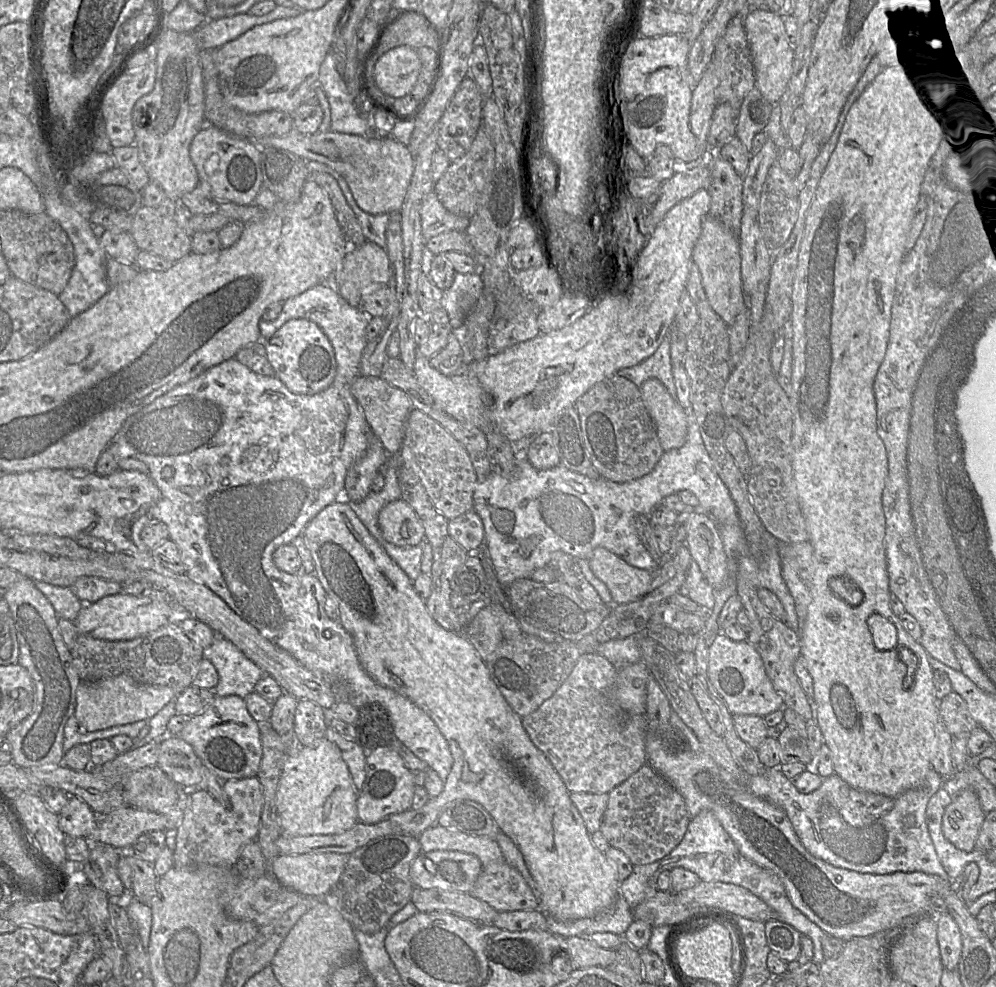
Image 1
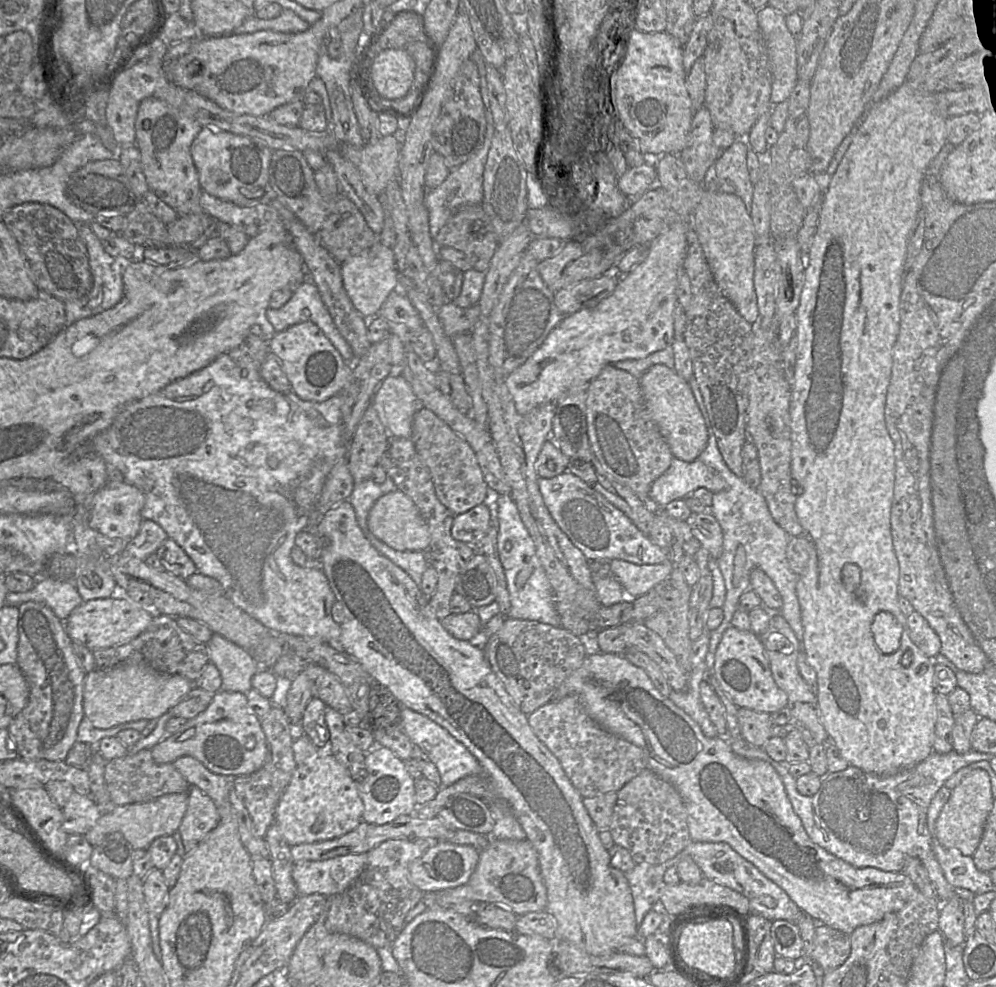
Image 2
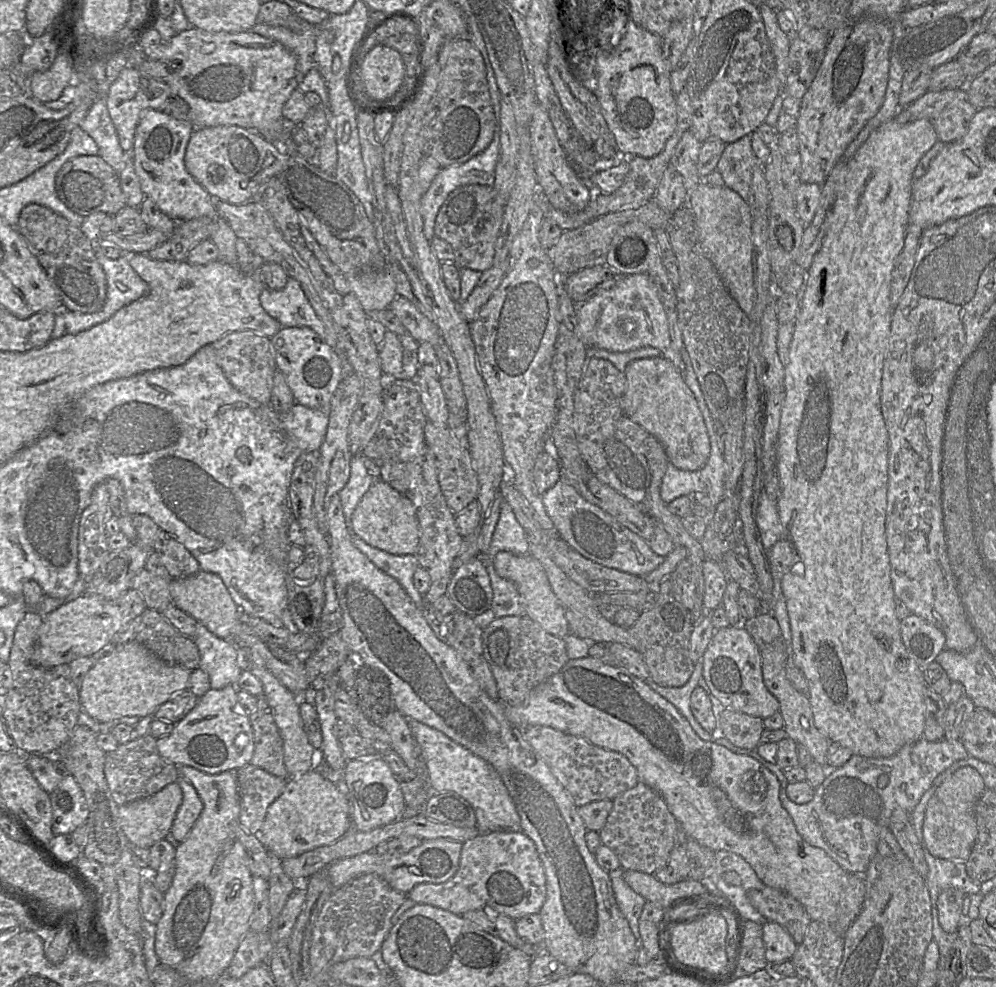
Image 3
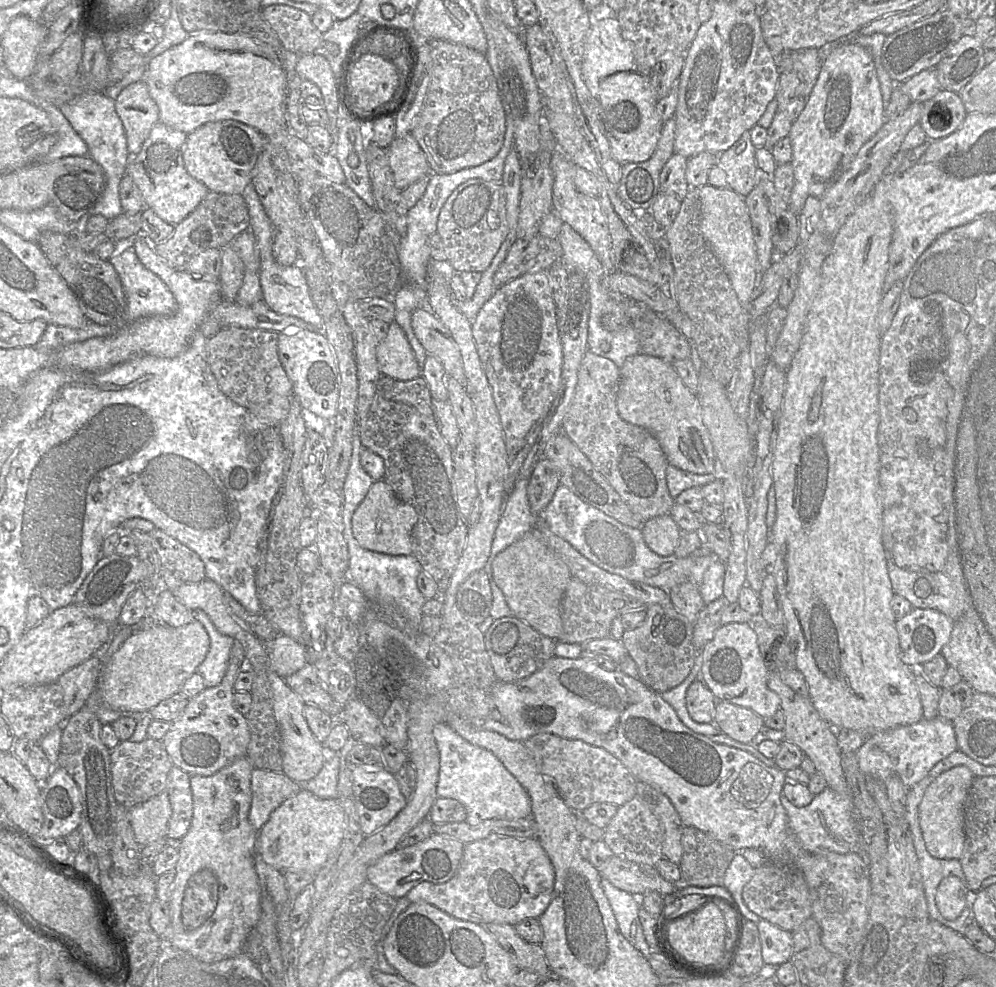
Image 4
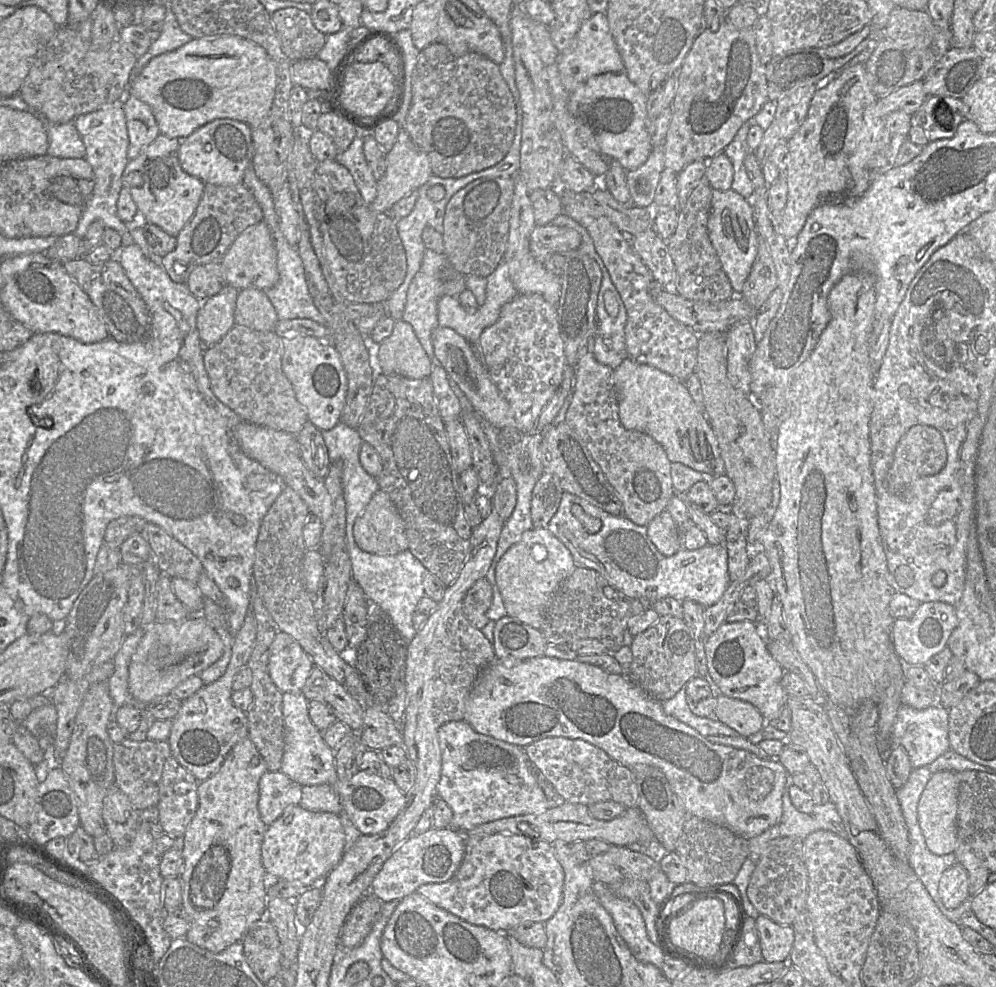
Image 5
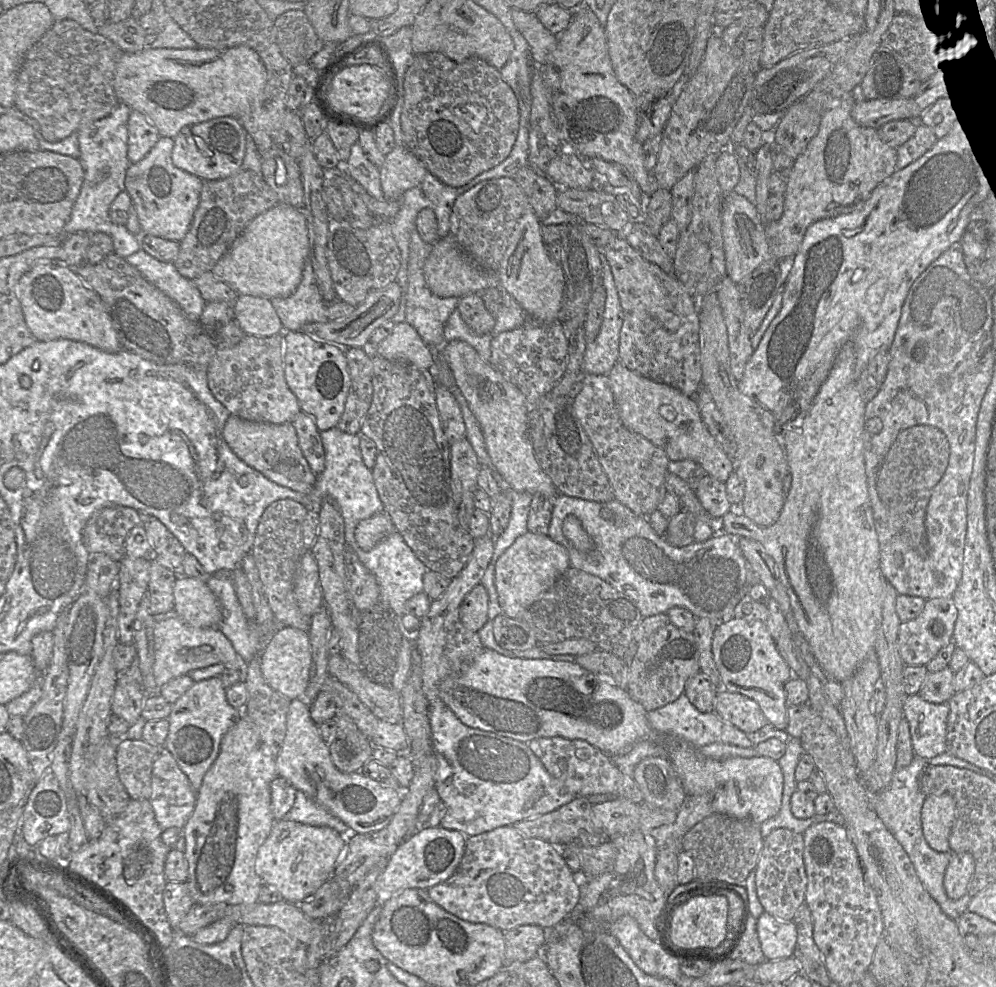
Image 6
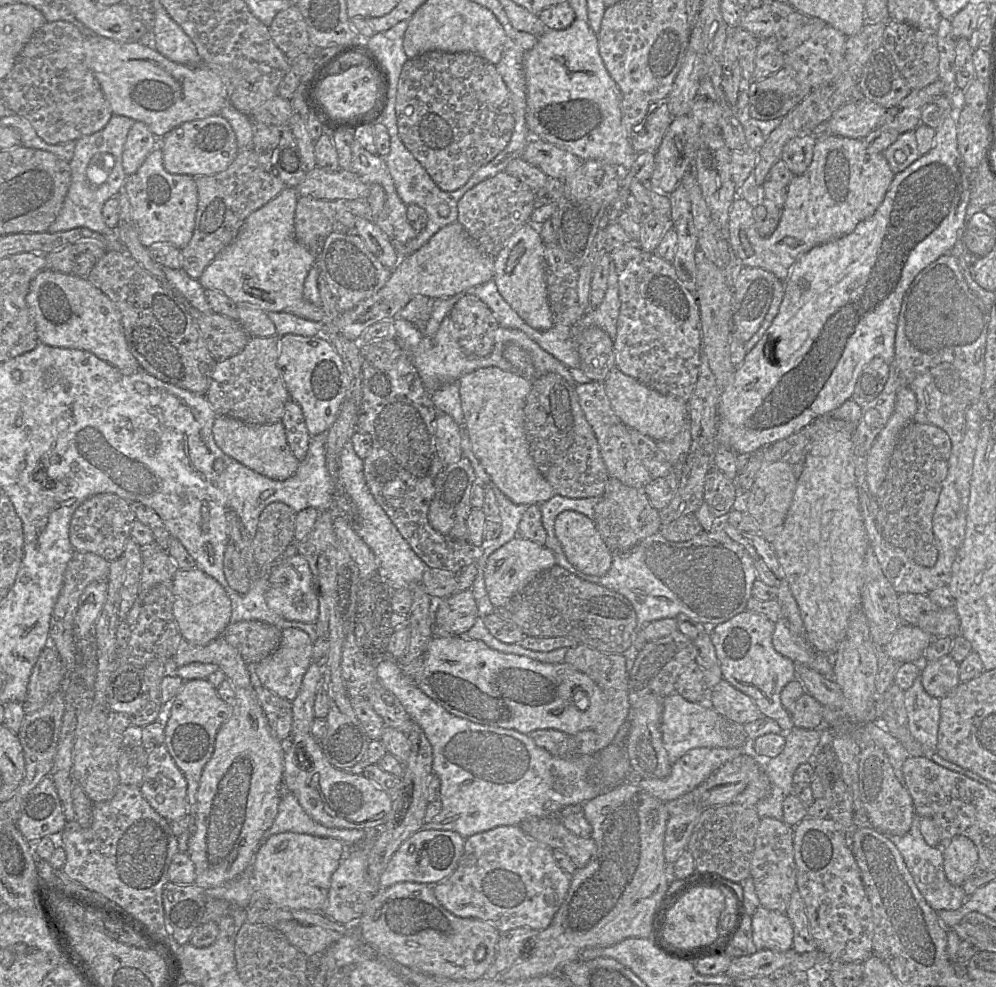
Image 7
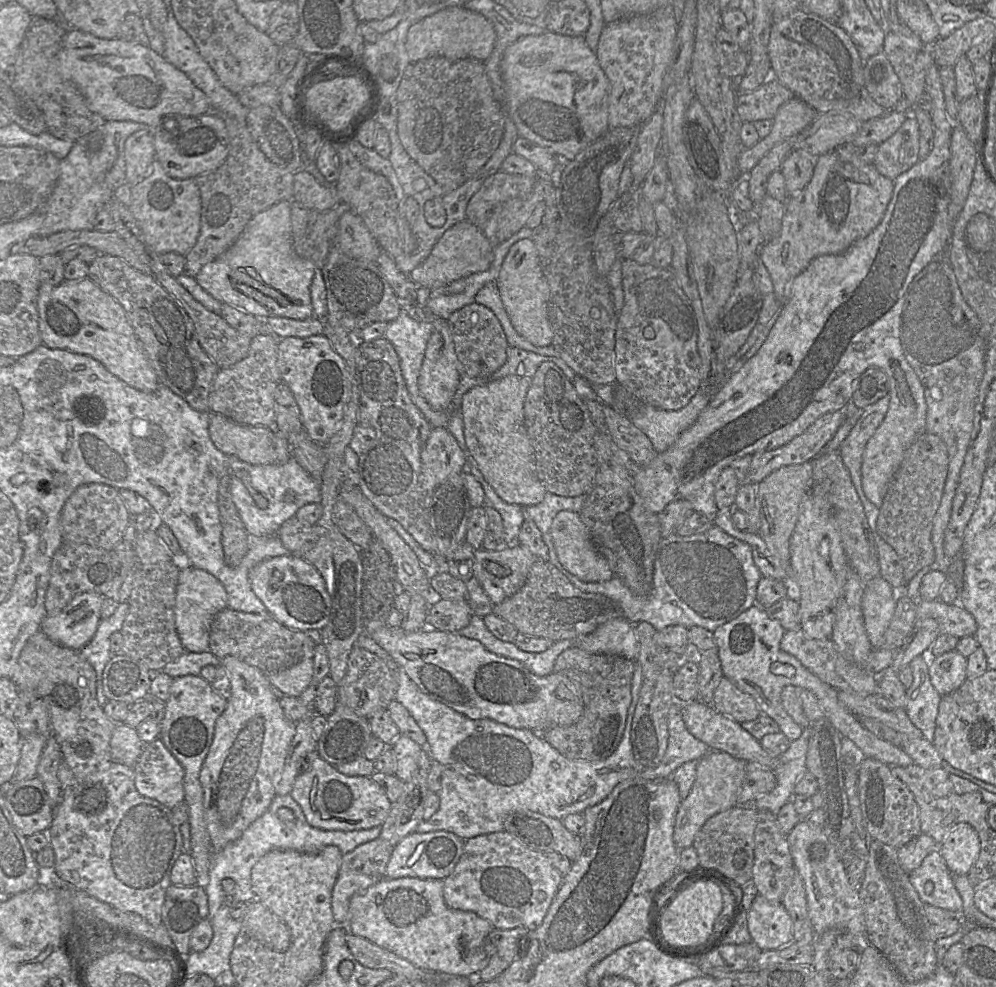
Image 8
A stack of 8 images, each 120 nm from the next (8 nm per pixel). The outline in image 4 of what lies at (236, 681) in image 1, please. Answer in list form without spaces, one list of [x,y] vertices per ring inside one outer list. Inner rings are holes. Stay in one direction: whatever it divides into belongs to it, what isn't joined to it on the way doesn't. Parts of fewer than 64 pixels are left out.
[[[196,609],[193,615],[202,624],[210,640],[208,653],[197,672],[203,677],[206,687],[214,687],[220,684],[227,671],[234,639],[219,632],[204,611]]]

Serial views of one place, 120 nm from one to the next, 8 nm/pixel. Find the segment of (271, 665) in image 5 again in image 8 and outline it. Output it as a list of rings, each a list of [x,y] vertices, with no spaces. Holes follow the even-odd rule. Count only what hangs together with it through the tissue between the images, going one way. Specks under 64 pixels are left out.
[[[303,658],[297,664],[267,676],[273,688],[287,696],[298,698],[312,683],[313,658]]]

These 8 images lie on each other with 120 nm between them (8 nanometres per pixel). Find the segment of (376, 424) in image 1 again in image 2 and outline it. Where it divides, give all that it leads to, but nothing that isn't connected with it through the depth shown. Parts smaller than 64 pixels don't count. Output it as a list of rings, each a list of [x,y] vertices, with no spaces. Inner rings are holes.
[[[398,373],[388,375],[376,388],[371,404],[390,437],[410,438],[419,401],[407,381]]]

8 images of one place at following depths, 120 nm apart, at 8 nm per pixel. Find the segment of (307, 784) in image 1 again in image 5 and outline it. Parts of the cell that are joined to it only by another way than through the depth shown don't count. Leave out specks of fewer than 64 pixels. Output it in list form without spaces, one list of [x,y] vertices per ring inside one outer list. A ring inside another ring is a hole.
[[[290,805],[264,834],[261,846],[263,866],[270,879],[285,879],[303,889],[320,885],[326,876],[337,866],[344,854],[345,834],[341,818],[330,812],[312,812],[301,805]]]

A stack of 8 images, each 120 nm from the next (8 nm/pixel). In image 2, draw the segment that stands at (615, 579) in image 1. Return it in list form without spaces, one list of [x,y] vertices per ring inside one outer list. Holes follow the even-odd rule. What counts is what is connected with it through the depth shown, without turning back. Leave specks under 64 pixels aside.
[[[619,559],[609,561],[611,576],[619,581],[626,595],[634,599],[663,583],[673,567],[670,559],[661,564],[648,565],[636,565]]]

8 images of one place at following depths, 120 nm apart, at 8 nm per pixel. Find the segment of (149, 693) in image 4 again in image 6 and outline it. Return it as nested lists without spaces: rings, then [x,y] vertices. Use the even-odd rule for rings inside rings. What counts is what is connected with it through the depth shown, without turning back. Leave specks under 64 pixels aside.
[[[175,613],[155,615],[154,620],[153,675],[157,688],[175,677],[188,675],[192,670],[218,663],[224,664],[225,667],[242,668],[239,655],[218,627],[192,627]]]

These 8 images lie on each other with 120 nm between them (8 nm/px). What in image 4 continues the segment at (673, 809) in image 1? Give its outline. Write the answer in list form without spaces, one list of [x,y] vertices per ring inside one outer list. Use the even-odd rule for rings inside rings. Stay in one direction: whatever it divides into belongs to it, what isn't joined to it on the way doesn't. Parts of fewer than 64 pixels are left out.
[[[635,796],[618,807],[617,812],[604,828],[603,841],[614,855],[638,864],[655,866],[663,857],[664,831],[659,819],[649,807]]]

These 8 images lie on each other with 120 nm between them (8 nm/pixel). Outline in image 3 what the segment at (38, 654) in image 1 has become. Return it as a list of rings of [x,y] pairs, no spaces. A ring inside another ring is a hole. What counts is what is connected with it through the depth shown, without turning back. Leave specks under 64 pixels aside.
[[[29,609],[16,628],[10,658],[7,662],[12,674],[11,688],[5,700],[2,720],[15,742],[16,750],[23,754],[49,754],[64,746],[71,738],[75,726],[78,724],[78,715],[81,711],[79,698],[80,688],[72,681],[68,664],[52,668],[42,668],[32,663],[32,654],[35,650],[44,616],[35,609]]]

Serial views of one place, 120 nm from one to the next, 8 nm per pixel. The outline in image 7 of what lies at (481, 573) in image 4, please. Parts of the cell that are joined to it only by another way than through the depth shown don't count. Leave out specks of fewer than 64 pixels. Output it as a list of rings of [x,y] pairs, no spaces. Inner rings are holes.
[[[471,589],[436,600],[434,621],[451,635],[464,636],[477,617],[477,605]]]

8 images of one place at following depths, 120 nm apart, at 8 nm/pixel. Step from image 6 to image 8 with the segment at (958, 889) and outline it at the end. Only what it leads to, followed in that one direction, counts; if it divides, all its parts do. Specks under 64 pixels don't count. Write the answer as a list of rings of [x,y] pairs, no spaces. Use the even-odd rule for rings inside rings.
[[[959,823],[938,848],[953,875],[967,875],[980,852],[979,835],[971,825]]]

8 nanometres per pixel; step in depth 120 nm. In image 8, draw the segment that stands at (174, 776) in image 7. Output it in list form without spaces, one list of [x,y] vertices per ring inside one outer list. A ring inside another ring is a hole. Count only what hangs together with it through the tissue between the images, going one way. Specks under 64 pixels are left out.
[[[157,738],[144,746],[134,767],[136,793],[174,809],[184,803],[183,768]]]

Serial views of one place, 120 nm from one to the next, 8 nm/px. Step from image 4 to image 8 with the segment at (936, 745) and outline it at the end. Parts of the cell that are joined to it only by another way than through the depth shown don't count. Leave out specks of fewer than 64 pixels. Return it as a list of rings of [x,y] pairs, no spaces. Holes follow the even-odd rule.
[[[915,687],[910,692],[904,709],[911,722],[922,732],[922,737],[932,742],[941,695],[934,687],[931,687],[930,692],[922,694],[918,694],[918,689]]]

